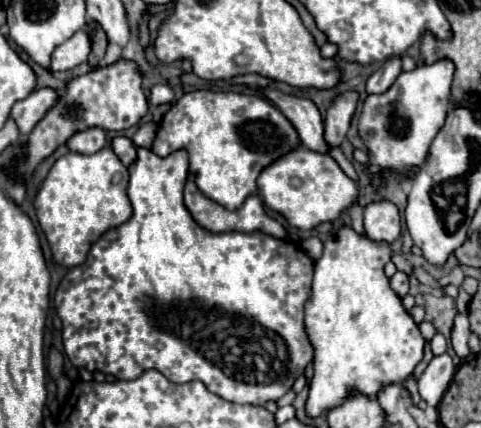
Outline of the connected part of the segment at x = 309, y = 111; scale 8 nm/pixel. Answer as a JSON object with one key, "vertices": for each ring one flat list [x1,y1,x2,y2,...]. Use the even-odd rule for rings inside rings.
{"vertices":[[265,88,263,90,265,98,271,100,279,110,293,122,297,128,301,142,309,146,315,152,327,152,329,146,323,142,323,120,317,110,317,106,307,100,307,98,297,98,297,96,287,96,279,90]]}

